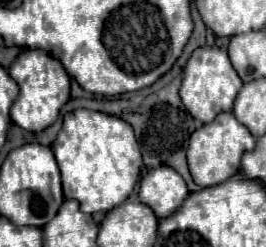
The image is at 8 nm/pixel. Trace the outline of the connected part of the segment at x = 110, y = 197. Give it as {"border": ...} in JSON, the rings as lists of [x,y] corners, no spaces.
{"border":[[[75,109],[63,117],[63,129],[59,131],[53,153],[61,171],[61,185],[65,199],[75,199],[83,213],[111,211],[121,205],[131,193],[141,175],[141,151],[131,131],[131,125],[123,119],[89,109]]]}

